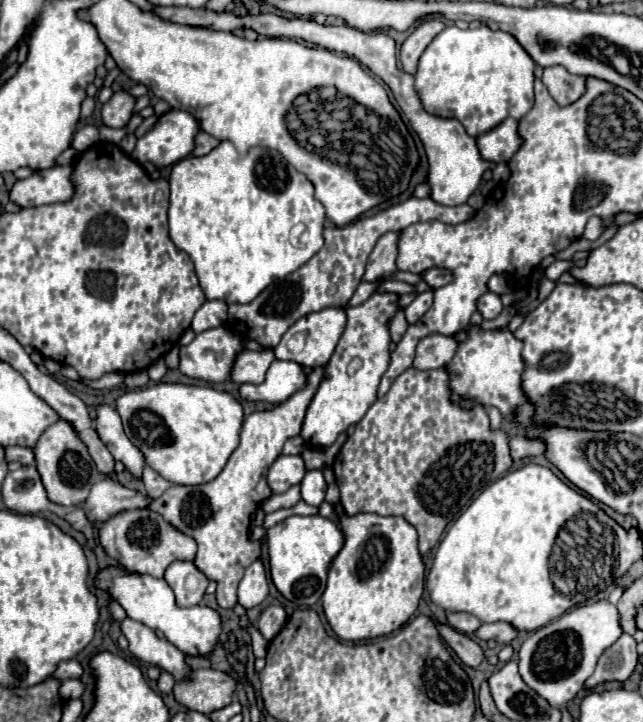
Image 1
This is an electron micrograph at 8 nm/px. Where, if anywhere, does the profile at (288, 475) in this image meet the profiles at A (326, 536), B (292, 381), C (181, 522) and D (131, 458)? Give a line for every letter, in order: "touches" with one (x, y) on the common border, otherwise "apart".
A: apart
B: apart
C: touches (266, 475)
D: apart

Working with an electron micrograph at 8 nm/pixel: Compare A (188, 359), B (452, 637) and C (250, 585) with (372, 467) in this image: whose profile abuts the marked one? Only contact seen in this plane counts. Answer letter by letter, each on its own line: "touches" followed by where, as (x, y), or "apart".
A: apart
B: apart
C: apart

